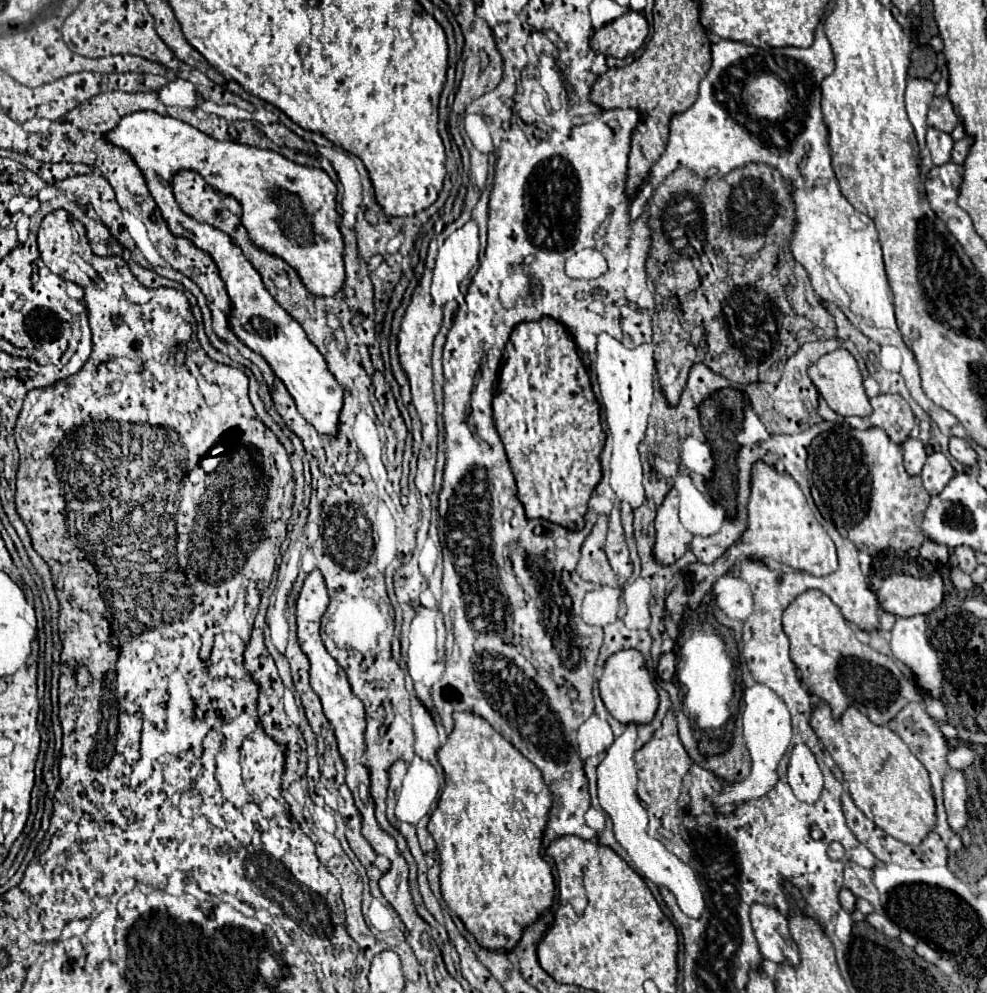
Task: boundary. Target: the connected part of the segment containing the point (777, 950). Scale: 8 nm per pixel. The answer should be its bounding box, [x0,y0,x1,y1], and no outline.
[750,904,800,966]

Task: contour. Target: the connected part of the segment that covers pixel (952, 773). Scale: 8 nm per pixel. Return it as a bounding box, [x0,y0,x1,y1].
[944,770,966,834]

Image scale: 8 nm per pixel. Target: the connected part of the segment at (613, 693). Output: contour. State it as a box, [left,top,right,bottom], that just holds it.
[598,650,658,724]

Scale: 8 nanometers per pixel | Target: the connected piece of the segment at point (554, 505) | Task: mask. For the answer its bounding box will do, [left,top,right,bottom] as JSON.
[492,316,606,530]

